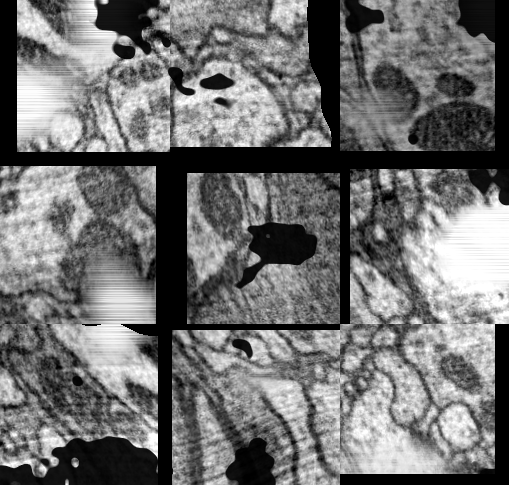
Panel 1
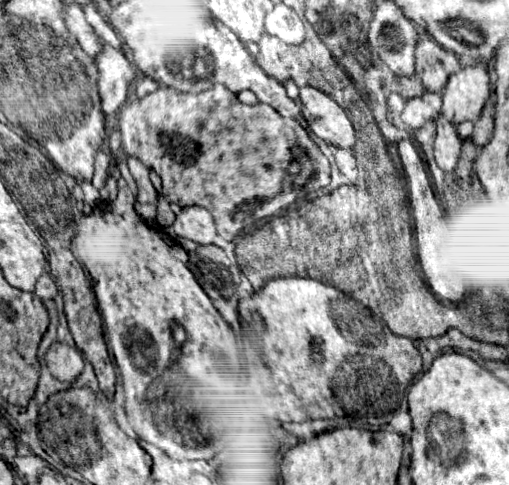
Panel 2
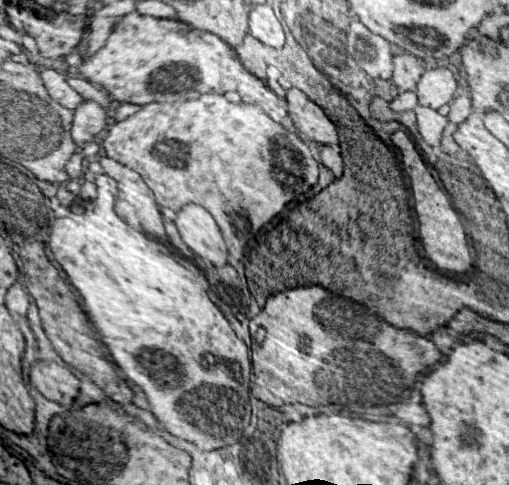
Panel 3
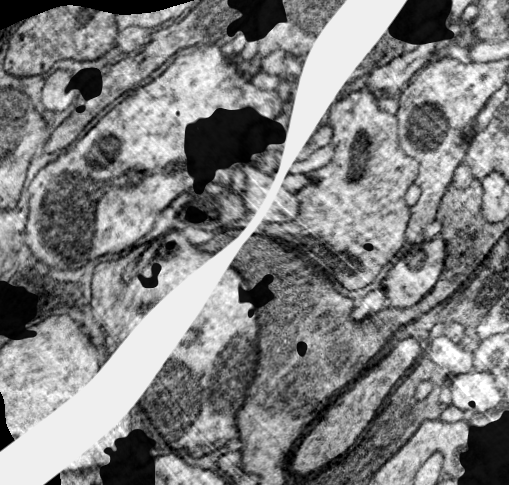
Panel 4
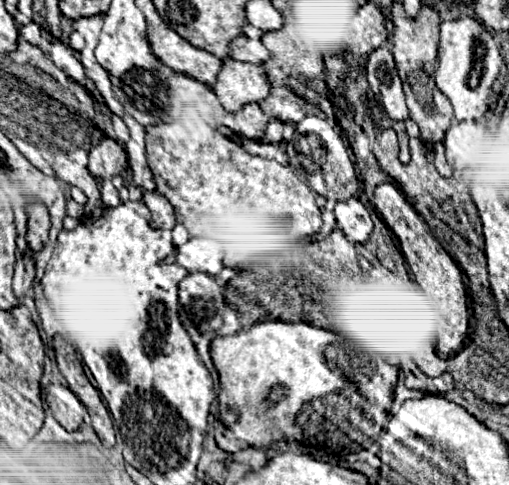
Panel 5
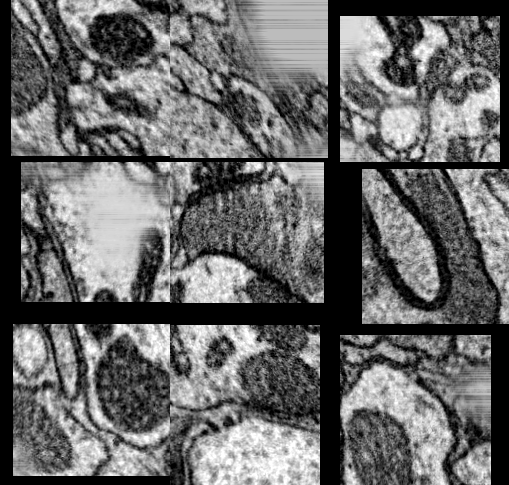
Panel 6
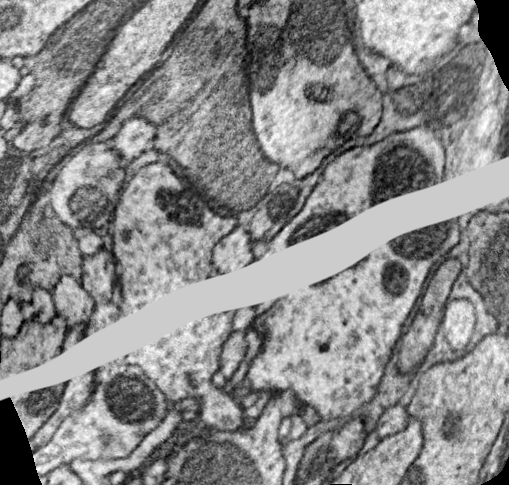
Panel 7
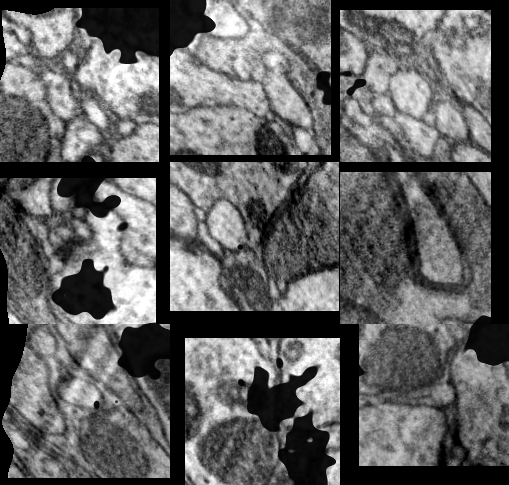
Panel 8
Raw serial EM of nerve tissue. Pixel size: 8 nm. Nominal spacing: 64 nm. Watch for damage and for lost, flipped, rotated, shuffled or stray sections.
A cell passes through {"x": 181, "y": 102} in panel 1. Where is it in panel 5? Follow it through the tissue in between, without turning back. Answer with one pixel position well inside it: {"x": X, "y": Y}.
{"x": 446, "y": 479}

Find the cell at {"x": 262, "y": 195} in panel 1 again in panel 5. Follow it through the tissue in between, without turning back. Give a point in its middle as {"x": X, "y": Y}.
{"x": 354, "y": 222}

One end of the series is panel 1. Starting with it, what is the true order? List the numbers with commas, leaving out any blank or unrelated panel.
1, 8, 3, 2, 4, 6, 7, 5

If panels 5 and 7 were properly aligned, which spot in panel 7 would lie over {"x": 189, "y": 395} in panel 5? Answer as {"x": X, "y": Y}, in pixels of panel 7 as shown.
{"x": 351, "y": 170}

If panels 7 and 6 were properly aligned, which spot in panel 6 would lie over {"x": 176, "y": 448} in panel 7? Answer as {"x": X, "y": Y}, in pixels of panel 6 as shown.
{"x": 48, "y": 47}

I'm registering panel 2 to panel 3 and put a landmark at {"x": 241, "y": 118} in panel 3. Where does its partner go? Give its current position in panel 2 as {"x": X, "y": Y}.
{"x": 253, "y": 117}

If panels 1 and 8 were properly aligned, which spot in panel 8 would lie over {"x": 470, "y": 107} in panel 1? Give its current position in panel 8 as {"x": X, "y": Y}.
{"x": 249, "y": 420}

